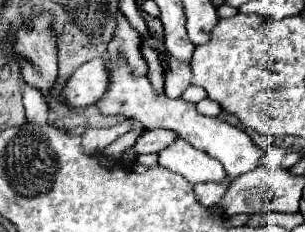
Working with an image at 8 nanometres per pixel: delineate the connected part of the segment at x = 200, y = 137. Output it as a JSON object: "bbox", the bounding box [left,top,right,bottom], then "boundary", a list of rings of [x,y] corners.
{"bbox":[97,61,263,179],"boundary":[[[123,61],[109,63],[109,71],[111,71],[109,89],[103,95],[103,99],[97,103],[101,113],[131,117],[131,119],[139,121],[145,129],[161,129],[163,127],[163,129],[175,131],[181,139],[187,139],[189,143],[193,143],[195,147],[199,147],[201,151],[205,151],[207,155],[217,159],[225,167],[225,173],[231,179],[261,165],[263,149],[259,145],[255,145],[245,131],[221,121],[217,117],[205,117],[205,115],[197,113],[195,105],[191,105],[183,99],[169,99],[165,93],[163,95],[153,93],[149,79],[147,77],[133,77],[127,71]]]}

